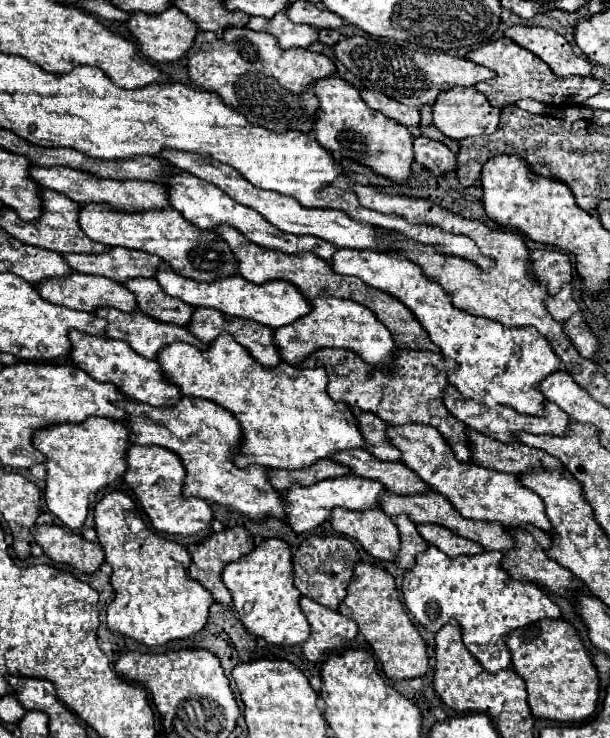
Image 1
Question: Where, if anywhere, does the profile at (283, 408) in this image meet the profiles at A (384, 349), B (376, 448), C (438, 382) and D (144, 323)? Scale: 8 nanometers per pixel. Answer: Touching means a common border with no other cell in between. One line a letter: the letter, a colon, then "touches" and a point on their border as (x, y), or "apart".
A: touches (291, 363)
B: touches (358, 426)
C: touches (326, 384)
D: touches (182, 342)

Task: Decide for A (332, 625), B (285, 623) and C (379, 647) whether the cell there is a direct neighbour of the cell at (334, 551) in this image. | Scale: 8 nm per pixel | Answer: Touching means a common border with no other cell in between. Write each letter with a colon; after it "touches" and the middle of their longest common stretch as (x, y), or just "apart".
A: touches (319, 603)
B: touches (293, 573)
C: touches (347, 585)

